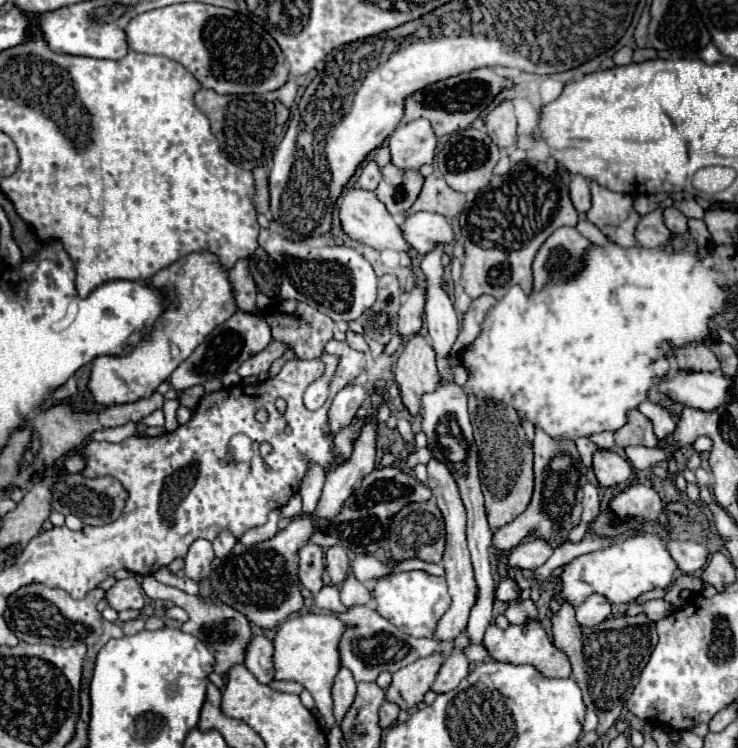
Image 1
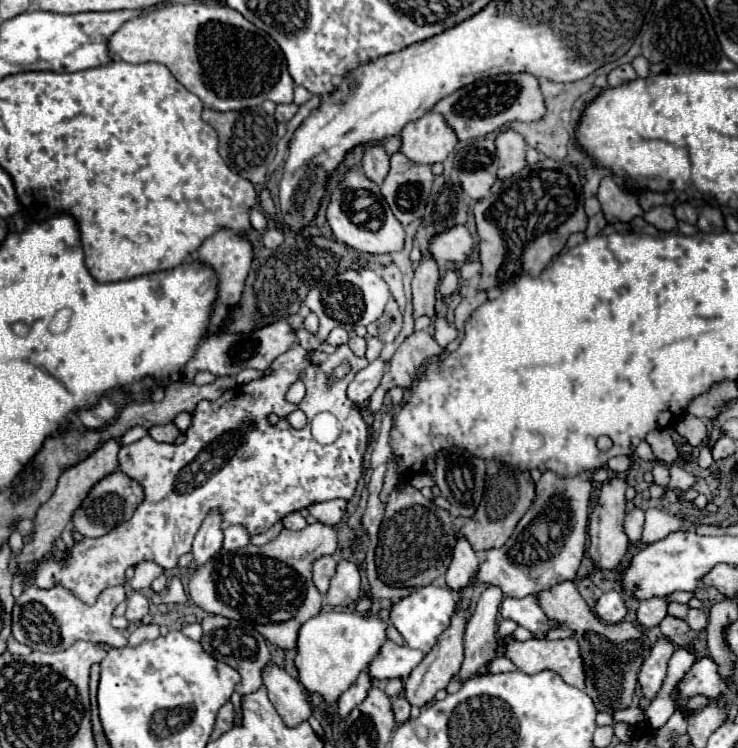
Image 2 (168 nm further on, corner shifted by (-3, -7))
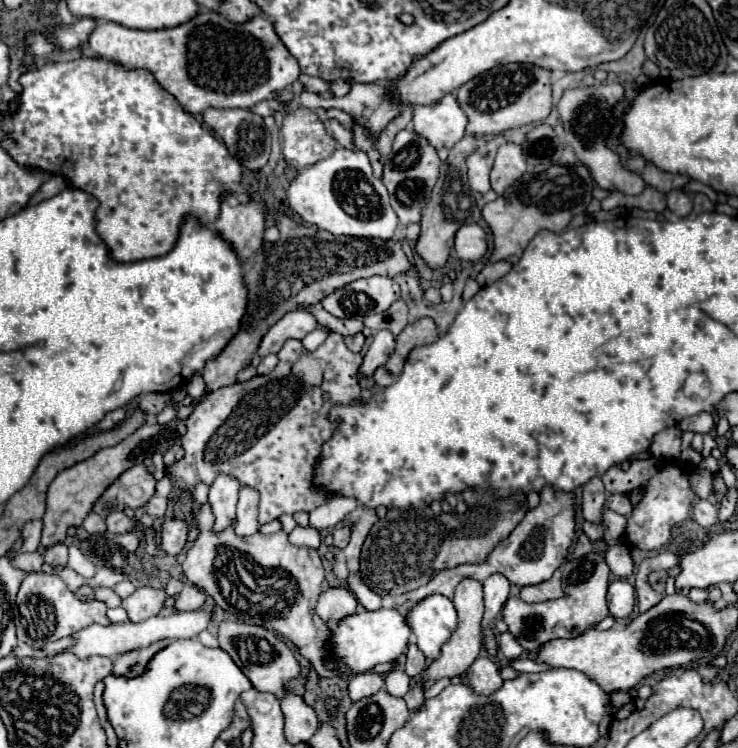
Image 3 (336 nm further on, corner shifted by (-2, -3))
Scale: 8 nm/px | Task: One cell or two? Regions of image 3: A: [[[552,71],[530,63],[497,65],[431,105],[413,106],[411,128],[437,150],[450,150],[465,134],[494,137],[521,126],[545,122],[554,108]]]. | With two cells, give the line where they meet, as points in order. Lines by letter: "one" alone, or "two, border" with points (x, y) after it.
A: two, border (455, 92), (455, 97), (467, 117), (466, 133)

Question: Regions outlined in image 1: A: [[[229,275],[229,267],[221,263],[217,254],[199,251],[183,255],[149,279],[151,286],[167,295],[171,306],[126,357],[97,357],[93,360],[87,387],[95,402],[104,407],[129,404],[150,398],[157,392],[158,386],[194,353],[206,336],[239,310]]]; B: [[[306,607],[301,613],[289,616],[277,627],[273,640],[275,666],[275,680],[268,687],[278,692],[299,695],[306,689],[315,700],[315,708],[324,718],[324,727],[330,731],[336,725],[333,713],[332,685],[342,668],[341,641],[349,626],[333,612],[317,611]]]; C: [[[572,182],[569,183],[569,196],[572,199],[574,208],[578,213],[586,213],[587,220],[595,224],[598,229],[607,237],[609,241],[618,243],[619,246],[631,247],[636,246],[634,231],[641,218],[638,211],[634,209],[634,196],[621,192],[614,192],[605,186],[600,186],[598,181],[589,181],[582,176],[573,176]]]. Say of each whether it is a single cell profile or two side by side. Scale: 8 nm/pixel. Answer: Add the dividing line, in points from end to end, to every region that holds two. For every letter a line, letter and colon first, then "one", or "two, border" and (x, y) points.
A: one
B: two, border (275, 679), (295, 680), (305, 688)
C: two, border (589, 181), (590, 207), (586, 213)

